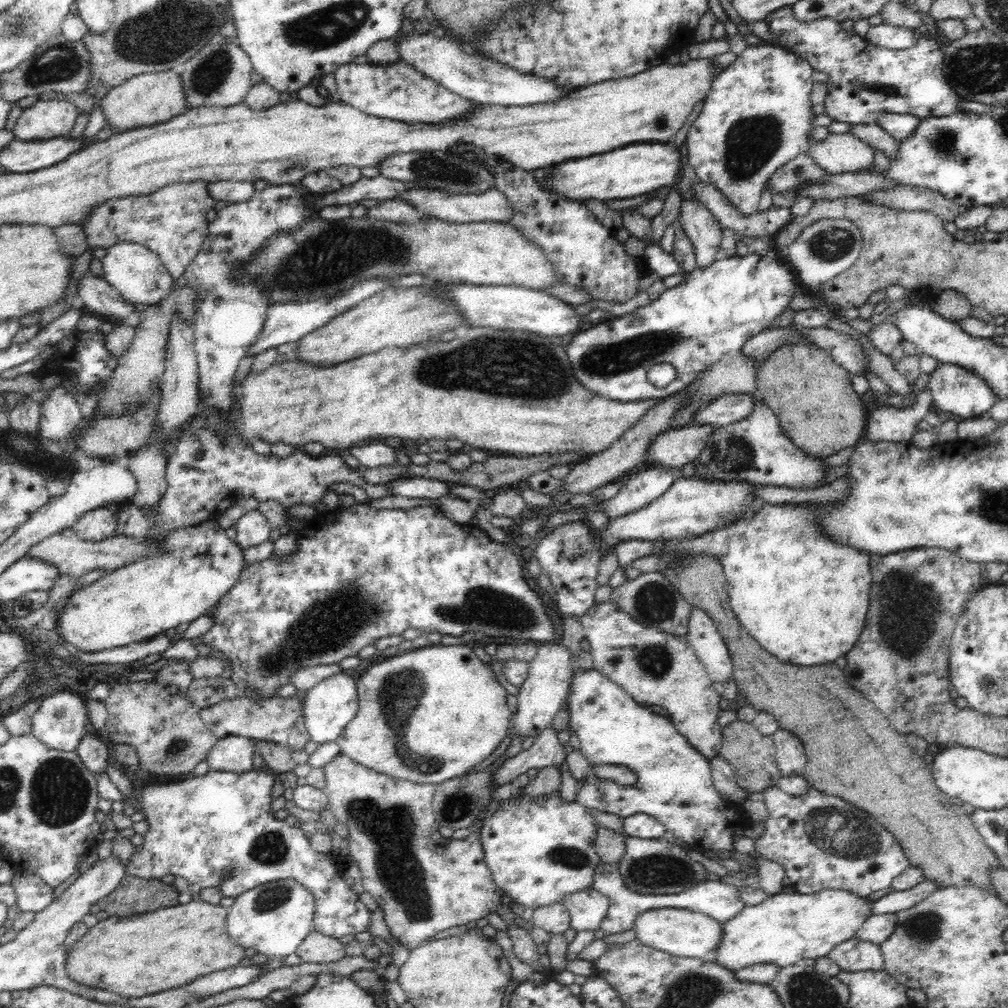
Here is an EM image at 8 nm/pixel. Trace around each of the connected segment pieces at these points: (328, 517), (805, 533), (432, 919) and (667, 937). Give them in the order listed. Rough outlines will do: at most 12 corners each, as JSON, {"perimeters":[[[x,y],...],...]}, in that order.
{"perimeters":[[[438,508],[316,514],[202,642],[264,700],[407,628],[558,632]],[[802,503],[700,536],[621,540],[716,557],[741,625],[782,662],[858,642],[870,556]],[[343,755],[328,808],[412,950],[504,892],[479,837],[445,840],[435,785]],[[657,908],[634,921],[642,944],[680,958],[714,960],[723,923]]]}

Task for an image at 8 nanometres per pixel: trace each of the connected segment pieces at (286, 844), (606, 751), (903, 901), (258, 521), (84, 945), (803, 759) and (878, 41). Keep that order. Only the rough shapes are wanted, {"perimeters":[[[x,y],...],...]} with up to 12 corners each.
{"perimeters":[[[275,777],[138,784],[125,863],[232,898],[291,878],[332,938],[373,912],[334,852],[270,809]],[[576,670],[569,729],[590,766],[575,801],[652,816],[691,849],[734,852],[750,826],[675,725]],[[923,878],[910,890],[891,891],[872,902],[871,914],[912,908],[938,890]],[[256,509],[234,526],[242,549],[270,538],[270,523]],[[229,909],[109,916],[68,978],[140,998],[240,966]],[[799,736],[771,737],[781,775],[802,776],[807,755]],[[881,23],[865,38],[872,44],[902,50],[916,44],[916,29]]]}

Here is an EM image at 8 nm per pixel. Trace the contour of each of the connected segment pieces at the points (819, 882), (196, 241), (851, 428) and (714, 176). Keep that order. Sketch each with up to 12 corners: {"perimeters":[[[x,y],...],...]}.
{"perimeters":[[[768,787],[760,856],[800,894],[867,897],[909,867],[874,818]],[[201,180],[95,208],[90,249],[120,242],[161,258],[176,283],[209,232]],[[784,344],[754,393],[792,443],[824,459],[856,445],[866,412],[818,346]],[[747,46],[685,139],[743,216],[815,142],[815,68]]]}

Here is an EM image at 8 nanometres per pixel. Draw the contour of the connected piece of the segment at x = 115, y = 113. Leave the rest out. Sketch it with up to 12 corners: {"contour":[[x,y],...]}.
{"contour":[[178,70],[144,73],[98,105],[114,133],[188,108]]}

